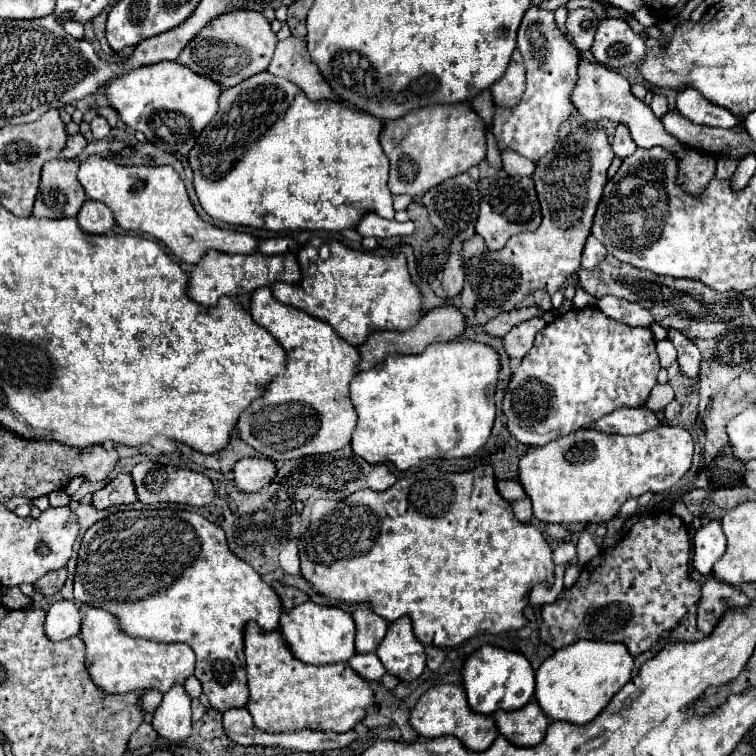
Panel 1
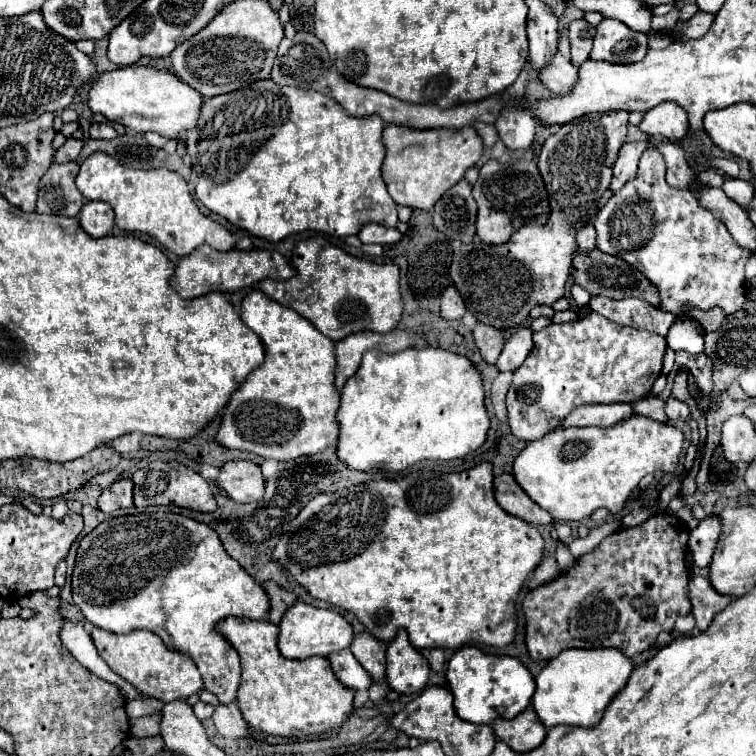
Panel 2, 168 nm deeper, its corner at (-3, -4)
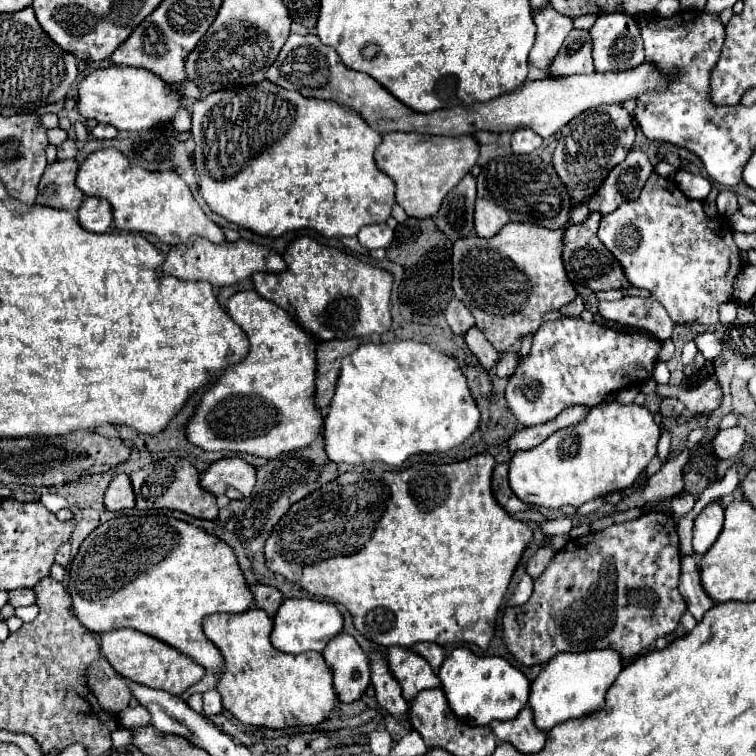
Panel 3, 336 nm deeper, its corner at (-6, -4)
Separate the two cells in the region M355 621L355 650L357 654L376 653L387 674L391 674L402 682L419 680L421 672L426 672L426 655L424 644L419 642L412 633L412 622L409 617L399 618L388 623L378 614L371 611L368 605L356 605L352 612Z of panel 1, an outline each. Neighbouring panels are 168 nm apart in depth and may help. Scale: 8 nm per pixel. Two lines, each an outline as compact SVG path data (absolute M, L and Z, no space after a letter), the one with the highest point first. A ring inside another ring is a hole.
M356 605L352 612L355 621L355 650L357 654L376 653L388 630L388 622L371 611L368 605Z
M409 617L388 623L387 633L377 647L376 657L379 657L387 674L402 682L417 682L417 676L426 672L424 644L412 633Z

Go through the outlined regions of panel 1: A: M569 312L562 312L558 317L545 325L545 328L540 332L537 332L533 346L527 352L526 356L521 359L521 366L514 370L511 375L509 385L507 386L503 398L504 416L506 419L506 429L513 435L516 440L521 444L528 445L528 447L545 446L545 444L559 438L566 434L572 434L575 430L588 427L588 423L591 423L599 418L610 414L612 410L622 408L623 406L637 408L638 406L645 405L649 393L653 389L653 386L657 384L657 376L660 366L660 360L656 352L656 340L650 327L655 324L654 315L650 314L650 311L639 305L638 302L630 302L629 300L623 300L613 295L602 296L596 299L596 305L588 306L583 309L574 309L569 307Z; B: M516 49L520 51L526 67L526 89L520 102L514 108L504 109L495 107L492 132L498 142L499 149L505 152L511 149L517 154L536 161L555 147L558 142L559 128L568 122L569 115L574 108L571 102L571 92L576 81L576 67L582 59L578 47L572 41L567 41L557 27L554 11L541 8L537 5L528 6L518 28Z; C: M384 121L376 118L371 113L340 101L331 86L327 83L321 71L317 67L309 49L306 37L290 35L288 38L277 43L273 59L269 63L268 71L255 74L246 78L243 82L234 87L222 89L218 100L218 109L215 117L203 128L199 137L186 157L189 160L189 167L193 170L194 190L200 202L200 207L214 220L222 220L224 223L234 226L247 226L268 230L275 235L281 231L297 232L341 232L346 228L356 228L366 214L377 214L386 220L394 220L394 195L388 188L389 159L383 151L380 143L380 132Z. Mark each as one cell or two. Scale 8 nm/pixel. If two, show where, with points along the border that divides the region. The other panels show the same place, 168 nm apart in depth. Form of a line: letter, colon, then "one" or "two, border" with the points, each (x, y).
A: two, border (596, 305), (598, 309), (616, 321), (631, 326), (649, 328)
B: one
C: two, border (267, 71), (274, 75), (286, 77), (313, 101), (340, 101)

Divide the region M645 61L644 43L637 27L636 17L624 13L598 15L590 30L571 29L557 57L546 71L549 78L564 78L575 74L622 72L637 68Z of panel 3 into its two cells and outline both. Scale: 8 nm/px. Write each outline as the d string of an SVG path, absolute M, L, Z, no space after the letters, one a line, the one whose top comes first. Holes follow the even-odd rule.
M604 13L588 30L592 42L595 71L599 73L622 72L637 68L645 61L644 43L637 27L636 17L624 13Z
M571 29L557 57L546 71L549 78L564 78L595 71L591 36L587 30Z

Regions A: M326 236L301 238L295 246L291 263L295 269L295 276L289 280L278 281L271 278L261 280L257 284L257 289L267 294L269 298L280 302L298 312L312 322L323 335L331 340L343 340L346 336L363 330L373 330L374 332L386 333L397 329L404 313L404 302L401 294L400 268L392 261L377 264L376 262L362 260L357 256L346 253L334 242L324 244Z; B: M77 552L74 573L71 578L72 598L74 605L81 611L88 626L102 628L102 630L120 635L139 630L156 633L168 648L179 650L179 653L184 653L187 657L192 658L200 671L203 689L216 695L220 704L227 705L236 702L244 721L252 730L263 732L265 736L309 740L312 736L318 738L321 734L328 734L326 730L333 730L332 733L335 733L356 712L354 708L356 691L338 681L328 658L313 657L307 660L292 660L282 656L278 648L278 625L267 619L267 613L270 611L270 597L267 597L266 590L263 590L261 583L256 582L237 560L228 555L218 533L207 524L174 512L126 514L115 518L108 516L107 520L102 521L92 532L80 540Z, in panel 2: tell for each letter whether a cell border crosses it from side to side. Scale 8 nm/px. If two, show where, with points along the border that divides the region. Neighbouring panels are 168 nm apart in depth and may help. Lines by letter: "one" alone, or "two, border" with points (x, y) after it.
A: one
B: two, border (267, 619), (228, 615), (216, 625), (239, 656), (241, 676), (236, 701)

